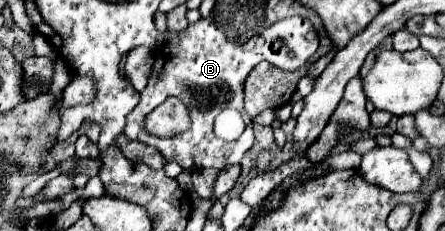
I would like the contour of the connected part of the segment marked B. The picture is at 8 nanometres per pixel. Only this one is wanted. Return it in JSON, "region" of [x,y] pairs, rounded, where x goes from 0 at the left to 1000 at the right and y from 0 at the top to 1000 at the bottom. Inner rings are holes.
{"region":[[[649,74],[636,91],[622,91],[618,108],[600,117],[591,143],[569,152],[555,177],[542,169],[515,169],[501,134],[492,134],[479,100],[479,82],[447,82],[443,100],[425,108],[411,134],[411,160],[393,195],[362,195],[344,221],[348,281],[335,333],[330,377],[317,394],[312,455],[285,498],[285,550],[281,593],[290,610],[330,619],[339,636],[353,636],[357,662],[375,706],[398,706],[411,732],[438,740],[438,732],[501,732],[515,714],[542,706],[546,671],[569,628],[569,550],[564,506],[546,472],[546,368],[560,325],[560,307],[582,281],[587,264],[609,264],[609,281],[636,299],[636,307],[663,307],[676,281],[685,281],[703,229],[717,203],[717,152],[694,82],[681,74]],[[658,229],[658,247],[649,247]],[[380,411],[393,411],[411,429],[411,446],[429,481],[429,558],[420,558],[407,584],[393,584],[384,602],[344,593],[321,558],[326,498],[362,455]],[[501,472],[533,472],[542,481],[555,558],[533,610],[501,610],[479,576],[479,524]]]}

